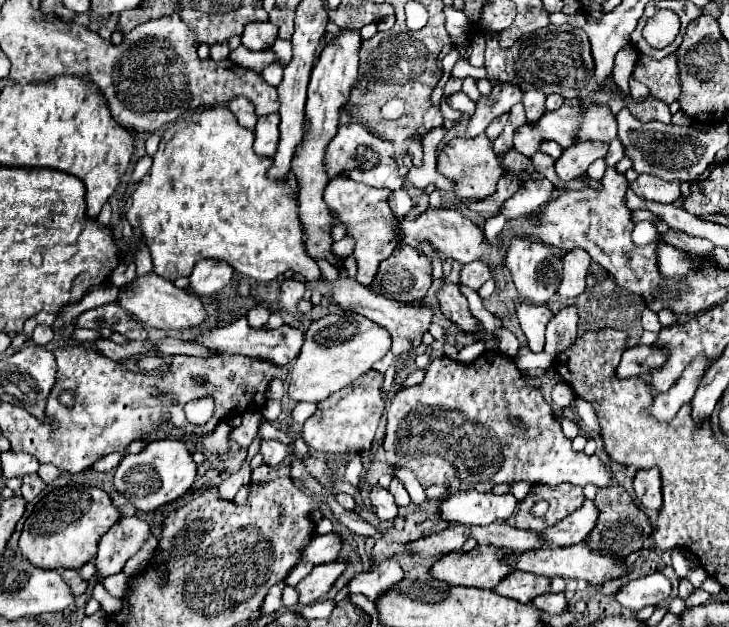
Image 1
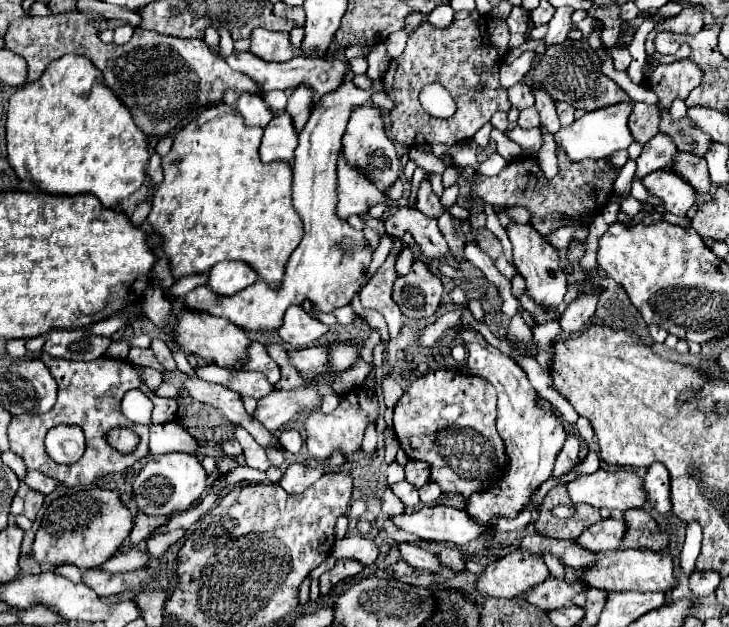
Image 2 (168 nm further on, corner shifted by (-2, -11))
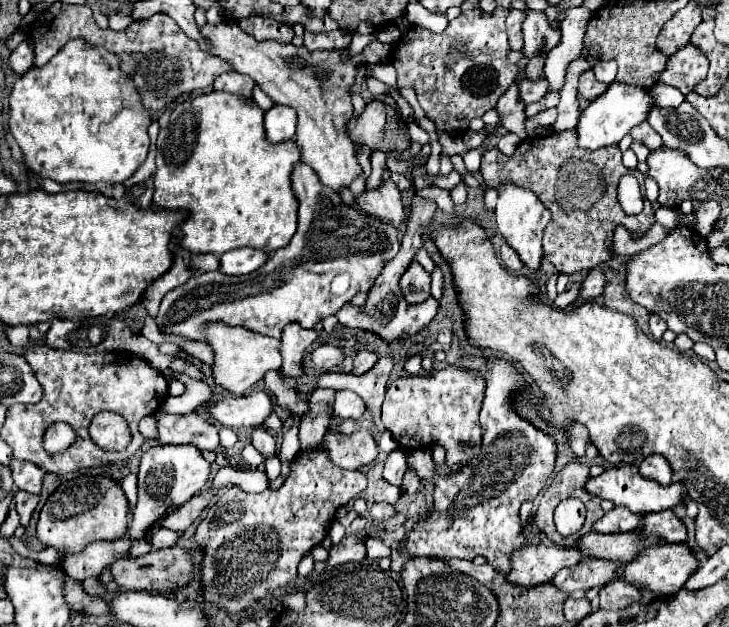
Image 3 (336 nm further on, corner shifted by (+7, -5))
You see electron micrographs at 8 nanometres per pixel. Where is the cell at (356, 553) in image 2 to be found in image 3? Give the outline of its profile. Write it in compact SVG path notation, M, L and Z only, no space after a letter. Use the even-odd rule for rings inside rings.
M368 536L368 538L364 540L364 546L366 546L366 556L368 556L370 560L380 560L380 558L390 556L390 548L388 548L380 538Z

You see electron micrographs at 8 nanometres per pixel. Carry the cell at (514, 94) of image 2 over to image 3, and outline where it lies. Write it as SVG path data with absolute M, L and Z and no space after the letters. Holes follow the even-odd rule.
M526 78L518 82L518 92L520 92L520 98L530 104L530 102L538 102L542 100L542 96L546 94L546 80L540 80L540 82L528 82Z

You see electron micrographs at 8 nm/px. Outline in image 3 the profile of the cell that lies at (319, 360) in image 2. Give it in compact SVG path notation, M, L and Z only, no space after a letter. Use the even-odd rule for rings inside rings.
M320 344L318 348L312 350L310 354L310 362L316 370L322 370L328 372L332 370L336 364L342 362L342 350L336 348L336 346L328 346L328 344Z

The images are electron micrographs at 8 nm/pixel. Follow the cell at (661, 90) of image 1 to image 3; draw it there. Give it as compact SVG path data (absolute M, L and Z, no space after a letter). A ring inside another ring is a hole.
M686 44L676 52L674 56L668 58L668 66L660 74L662 84L676 86L682 94L692 92L692 86L704 78L708 72L708 58L696 50L696 46Z

